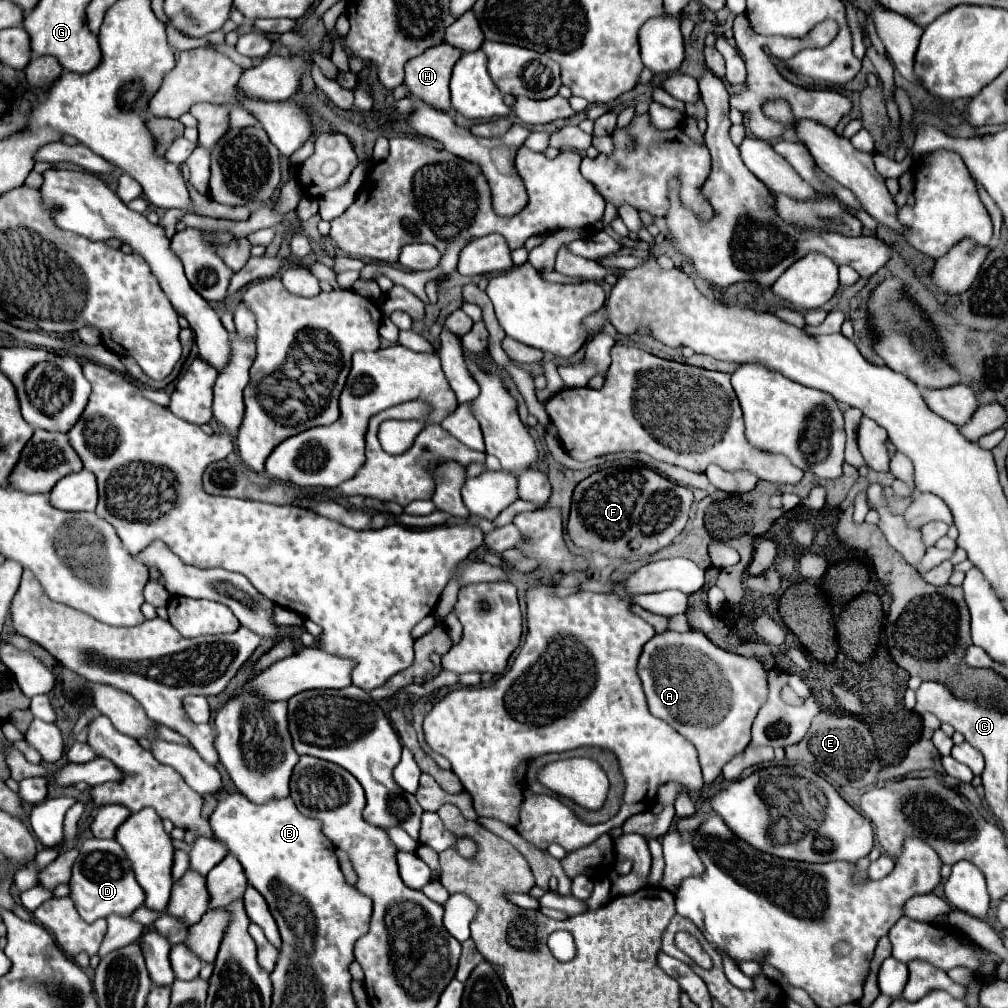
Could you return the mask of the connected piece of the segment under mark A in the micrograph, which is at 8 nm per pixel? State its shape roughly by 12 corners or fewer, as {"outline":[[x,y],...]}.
{"outline":[[702,632],[638,660],[650,714],[694,744],[704,784],[768,698],[756,658]]}

